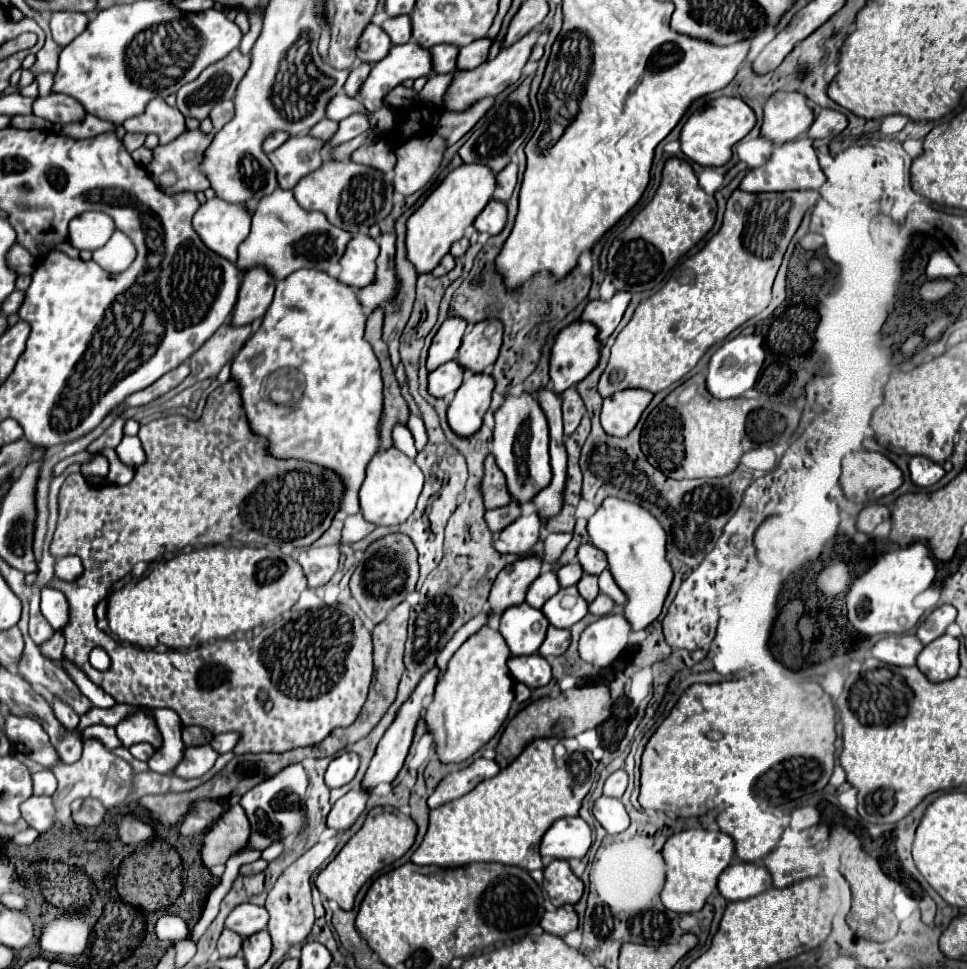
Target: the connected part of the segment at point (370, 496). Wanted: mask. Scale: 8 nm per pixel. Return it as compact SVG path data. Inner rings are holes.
M387 449L387 451L377 451L375 457L367 465L367 477L361 485L359 499L361 499L361 513L365 521L373 525L383 525L383 527L393 527L399 523L405 523L411 513L415 511L417 497L423 489L423 473L415 465L413 459L409 459L403 451L399 449Z

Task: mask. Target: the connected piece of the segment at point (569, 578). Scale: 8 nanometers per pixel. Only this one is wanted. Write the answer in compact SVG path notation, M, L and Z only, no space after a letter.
M569 563L557 569L557 577L561 587L571 587L571 585L577 585L577 581L583 577L583 569L579 563Z

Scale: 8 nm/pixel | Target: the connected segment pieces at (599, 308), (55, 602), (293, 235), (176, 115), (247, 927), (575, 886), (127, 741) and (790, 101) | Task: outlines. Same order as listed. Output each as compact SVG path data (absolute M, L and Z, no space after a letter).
M617 291L609 301L601 301L601 299L589 301L581 319L595 323L599 327L599 341L605 341L619 325L629 301L631 301L631 293L623 293L623 291Z
M49 585L41 590L40 610L55 631L61 630L69 620L69 605L64 593Z
M277 189L275 193L259 201L251 223L251 233L239 247L237 265L245 271L255 265L263 265L277 279L283 279L303 267L327 271L329 265L337 263L343 257L349 241L349 231L331 225L319 211L301 209L291 191Z
M155 97L147 103L141 115L123 121L123 127L131 133L155 133L159 135L159 143L165 145L185 131L185 117L179 109L169 107L161 97Z
M243 903L243 905L237 905L229 913L225 927L239 933L241 937L249 937L249 935L265 929L267 921L269 921L269 913L265 907L259 907L253 903Z
M553 859L545 869L543 869L543 887L549 895L549 901L555 907L563 905L575 905L581 895L583 895L583 883L577 879L569 867L569 861L563 859Z
M139 707L133 715L127 715L117 727L117 737L125 747L131 747L133 743L151 743L155 749L161 745L161 733L157 729L157 723L151 715L151 709Z
M777 91L765 103L765 119L761 135L773 143L787 143L805 133L815 119L803 93Z

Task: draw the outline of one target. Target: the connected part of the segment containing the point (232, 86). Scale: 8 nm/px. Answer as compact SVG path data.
M233 49L227 57L219 59L217 63L209 65L207 69L203 69L203 73L195 81L183 85L183 89L177 91L177 107L187 117L205 119L209 115L209 111L213 109L213 105L217 105L219 101L235 97L235 89L237 89L237 85L243 79L247 69L249 69L249 55L243 55L239 49Z

